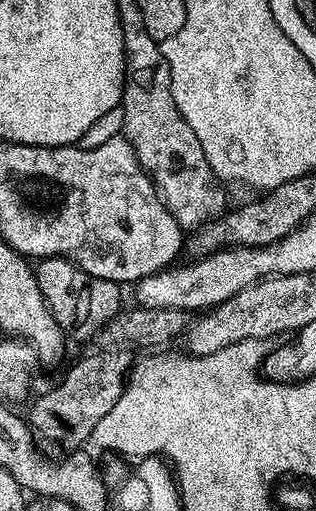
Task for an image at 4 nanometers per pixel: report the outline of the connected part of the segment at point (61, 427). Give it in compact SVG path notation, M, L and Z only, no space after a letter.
M97 349L94 355L89 355L86 359L81 359L50 391L45 391L37 400L32 400L33 408L27 414L27 422L38 436L41 435L49 443L58 443L61 447L69 447L65 449L77 449L82 445L90 442L95 425L99 425L99 421L111 409L111 405L115 405L115 401L119 401L119 397L125 388L126 378L134 366L134 352L129 349Z

